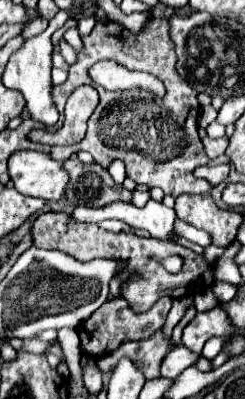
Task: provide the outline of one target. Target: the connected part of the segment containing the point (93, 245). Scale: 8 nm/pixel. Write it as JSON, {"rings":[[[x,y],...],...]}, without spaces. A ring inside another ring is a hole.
{"rings":[[[53,212],[49,214],[41,214],[37,216],[37,220],[33,222],[31,228],[33,234],[33,244],[39,248],[57,248],[73,258],[77,258],[79,262],[89,262],[95,258],[113,258],[113,260],[127,260],[127,264],[123,266],[123,270],[129,270],[133,274],[139,276],[137,282],[129,282],[129,278],[123,280],[123,298],[137,310],[145,310],[149,306],[153,306],[161,296],[169,296],[169,298],[179,298],[189,294],[189,286],[193,286],[193,282],[197,282],[203,272],[209,268],[209,262],[195,254],[193,250],[169,242],[169,240],[153,240],[153,238],[139,238],[135,234],[127,234],[127,232],[107,232],[103,228],[99,228],[97,224],[83,224],[71,218],[71,214],[59,214],[53,218]],[[169,256],[181,256],[183,258],[183,268],[177,274],[171,274],[165,270],[163,260]]]}

